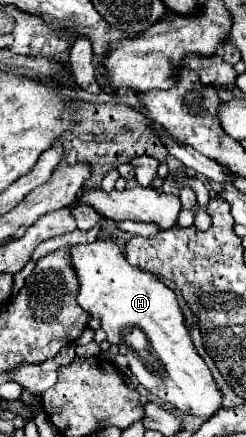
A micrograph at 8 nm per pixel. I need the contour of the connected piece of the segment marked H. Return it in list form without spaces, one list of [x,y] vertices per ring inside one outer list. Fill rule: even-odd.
[[[112,237],[96,239],[90,245],[70,245],[68,249],[70,267],[80,285],[76,295],[78,305],[100,321],[106,339],[118,345],[120,353],[128,357],[128,367],[138,383],[184,415],[212,417],[222,405],[222,393],[192,345],[174,291],[150,271],[132,267]],[[130,329],[142,331],[144,341],[140,345],[130,343]]]

